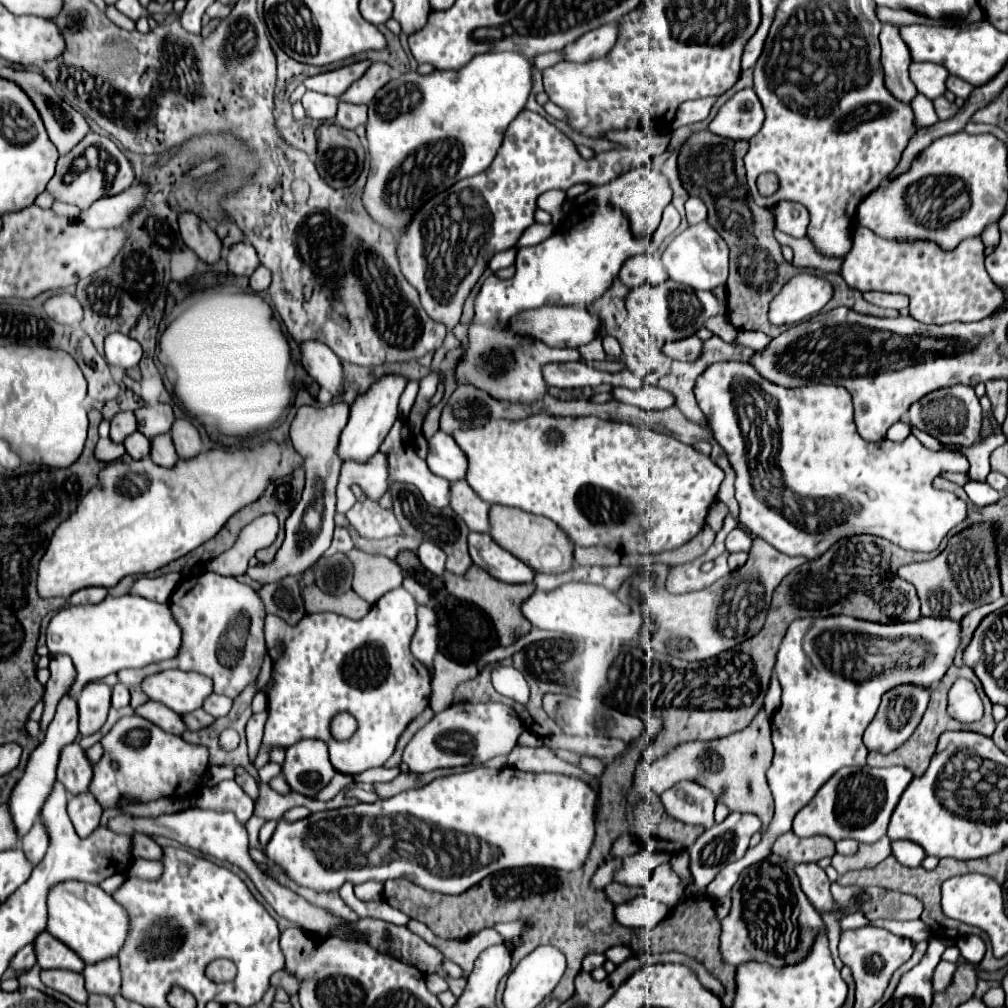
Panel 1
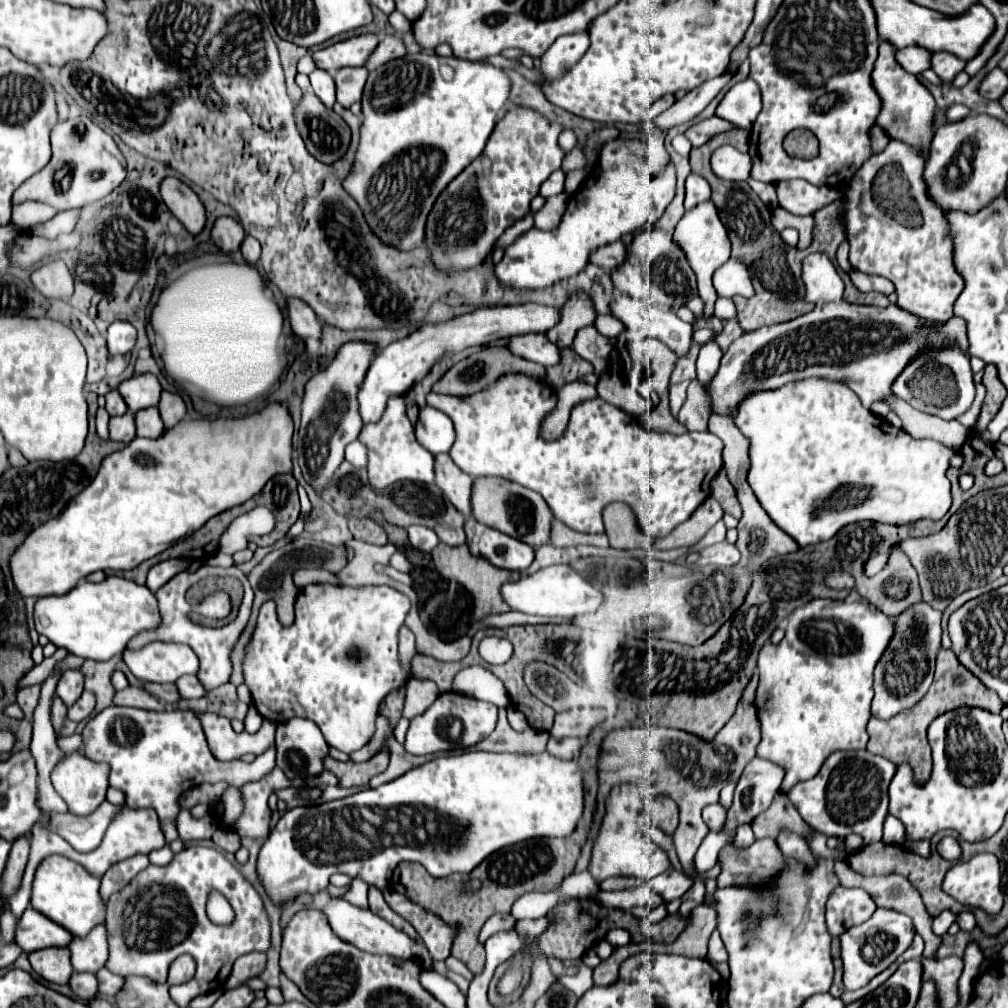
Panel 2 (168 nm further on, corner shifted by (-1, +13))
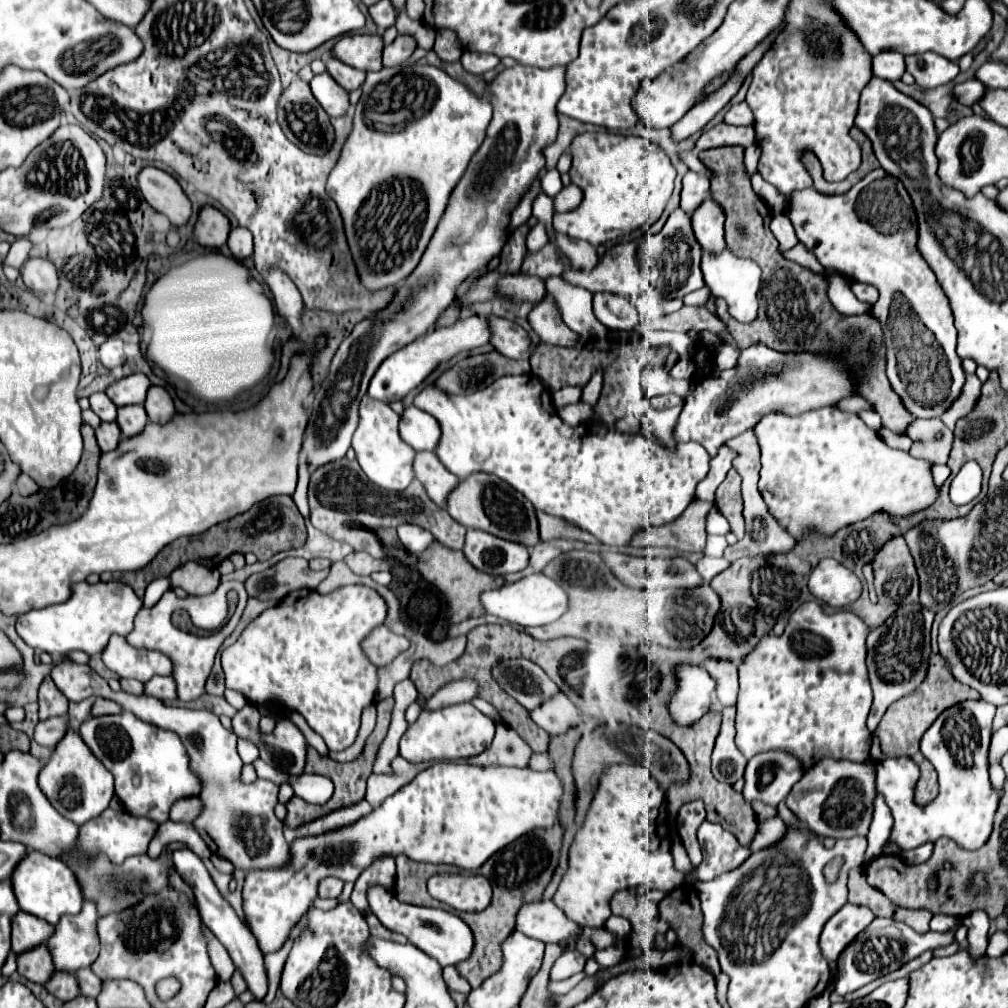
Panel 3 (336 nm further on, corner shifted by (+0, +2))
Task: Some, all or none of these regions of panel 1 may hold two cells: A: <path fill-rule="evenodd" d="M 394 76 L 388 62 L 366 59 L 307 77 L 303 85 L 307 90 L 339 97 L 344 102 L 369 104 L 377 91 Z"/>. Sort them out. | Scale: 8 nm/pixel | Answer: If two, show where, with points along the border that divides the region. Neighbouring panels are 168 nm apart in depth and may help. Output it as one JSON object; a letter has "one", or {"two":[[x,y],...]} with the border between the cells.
{"A":{"two":[[372,62],[356,80],[339,98]]}}

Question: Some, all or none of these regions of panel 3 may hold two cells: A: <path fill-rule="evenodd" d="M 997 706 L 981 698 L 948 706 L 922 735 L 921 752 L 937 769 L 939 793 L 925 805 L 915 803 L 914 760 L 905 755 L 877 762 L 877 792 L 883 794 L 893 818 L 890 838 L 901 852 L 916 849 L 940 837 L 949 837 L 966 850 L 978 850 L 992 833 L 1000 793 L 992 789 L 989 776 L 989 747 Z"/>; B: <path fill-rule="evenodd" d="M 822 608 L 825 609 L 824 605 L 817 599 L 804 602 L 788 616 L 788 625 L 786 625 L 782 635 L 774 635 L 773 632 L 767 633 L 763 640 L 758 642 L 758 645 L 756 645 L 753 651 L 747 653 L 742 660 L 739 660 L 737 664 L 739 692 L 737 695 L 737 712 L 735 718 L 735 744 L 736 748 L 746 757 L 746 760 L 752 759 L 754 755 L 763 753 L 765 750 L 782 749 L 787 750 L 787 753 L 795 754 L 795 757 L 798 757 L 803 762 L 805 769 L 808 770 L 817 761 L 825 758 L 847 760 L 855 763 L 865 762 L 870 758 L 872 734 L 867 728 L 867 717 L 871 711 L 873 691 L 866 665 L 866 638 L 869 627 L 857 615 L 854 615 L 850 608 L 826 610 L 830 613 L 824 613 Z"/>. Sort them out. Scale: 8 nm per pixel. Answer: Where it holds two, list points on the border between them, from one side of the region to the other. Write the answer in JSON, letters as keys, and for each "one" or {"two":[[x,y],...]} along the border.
{"A":"one","B":"one"}

